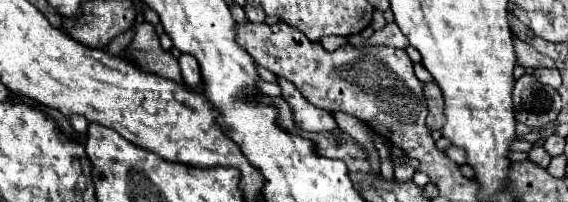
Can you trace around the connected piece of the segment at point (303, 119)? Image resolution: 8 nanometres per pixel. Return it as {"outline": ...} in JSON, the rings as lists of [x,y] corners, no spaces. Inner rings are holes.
{"outline":[[[276,78],[276,84],[282,88],[282,98],[292,106],[296,126],[306,132],[340,132],[334,118],[326,110],[318,110],[302,94],[298,94],[296,86],[292,86],[286,78]]]}

